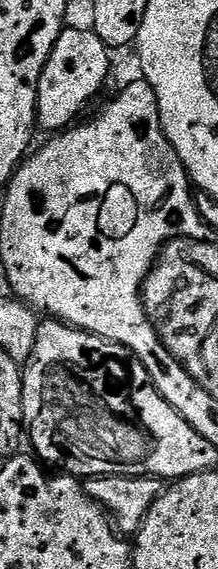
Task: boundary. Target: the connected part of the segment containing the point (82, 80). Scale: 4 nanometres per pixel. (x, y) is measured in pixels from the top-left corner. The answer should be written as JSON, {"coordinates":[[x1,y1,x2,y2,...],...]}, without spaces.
{"coordinates":[[63,28,56,39,38,84,37,124,41,128,43,125,50,135,71,128,83,116,82,108,101,91,110,73,111,50,94,34,93,28,70,28]]}

